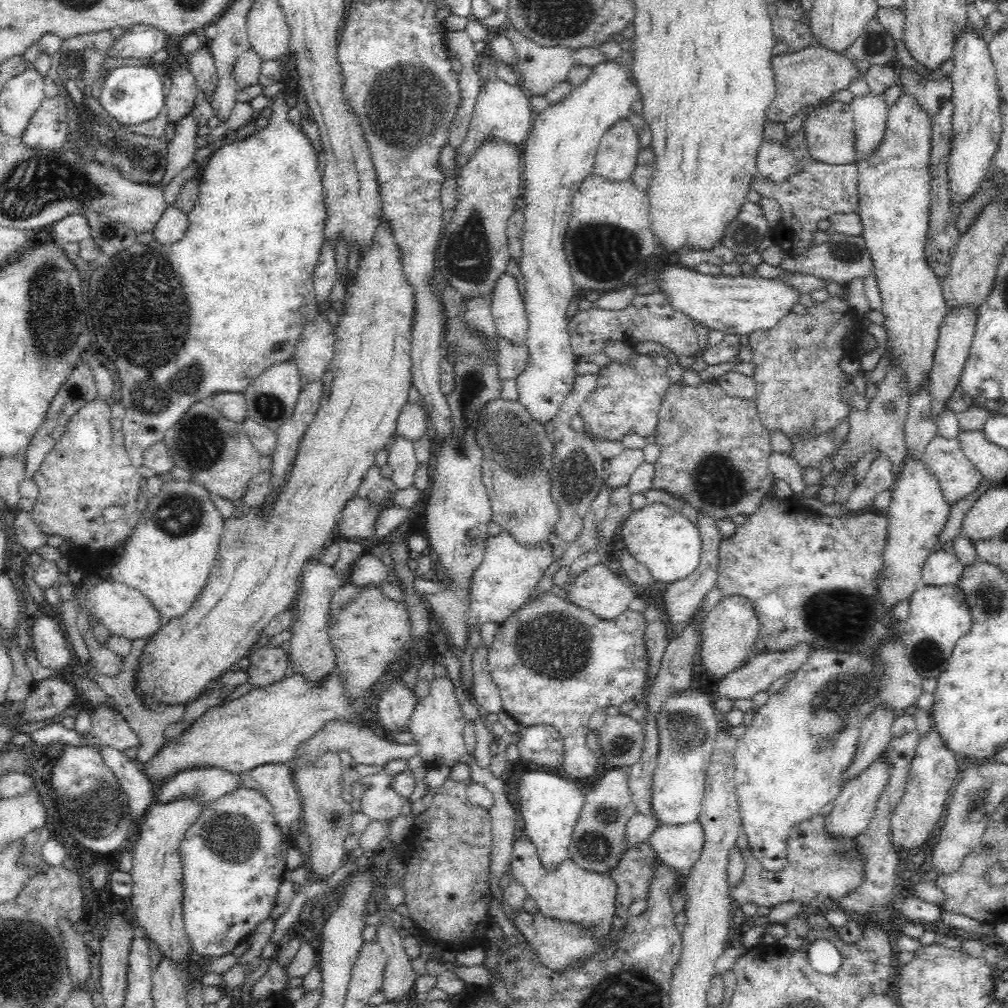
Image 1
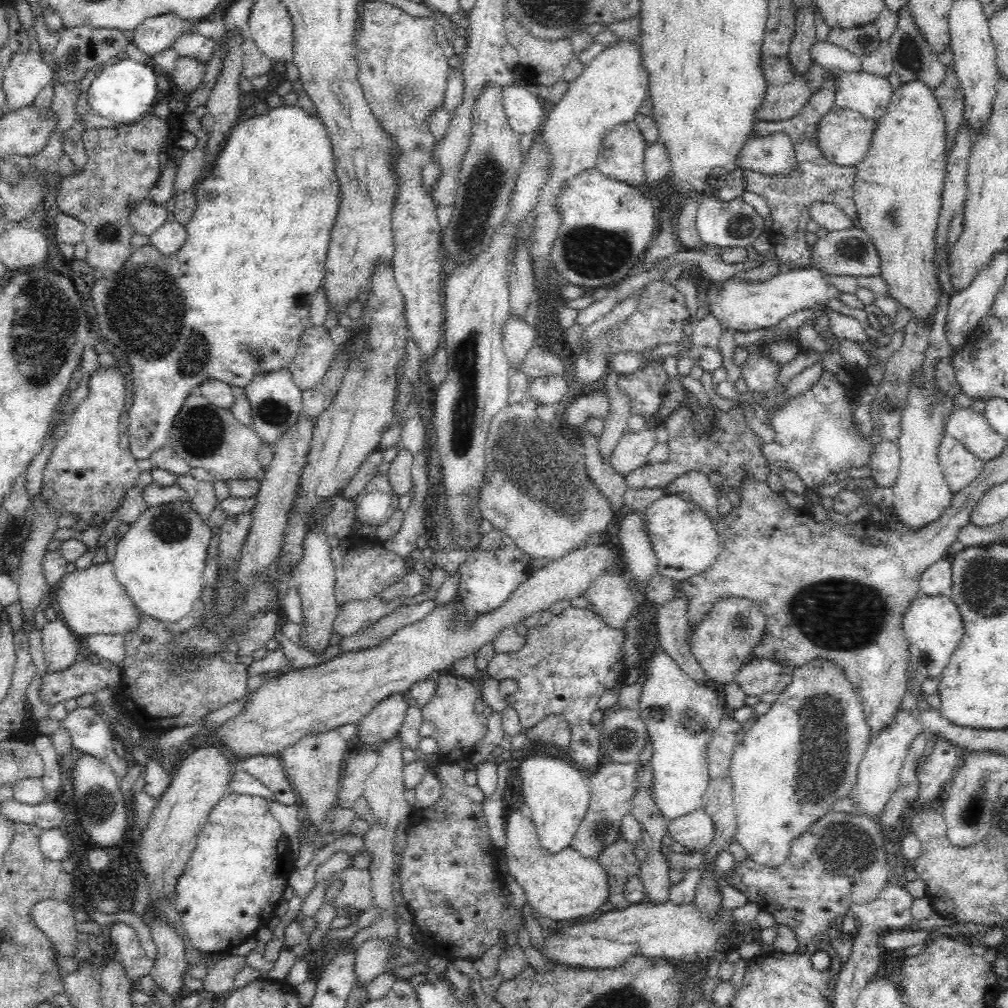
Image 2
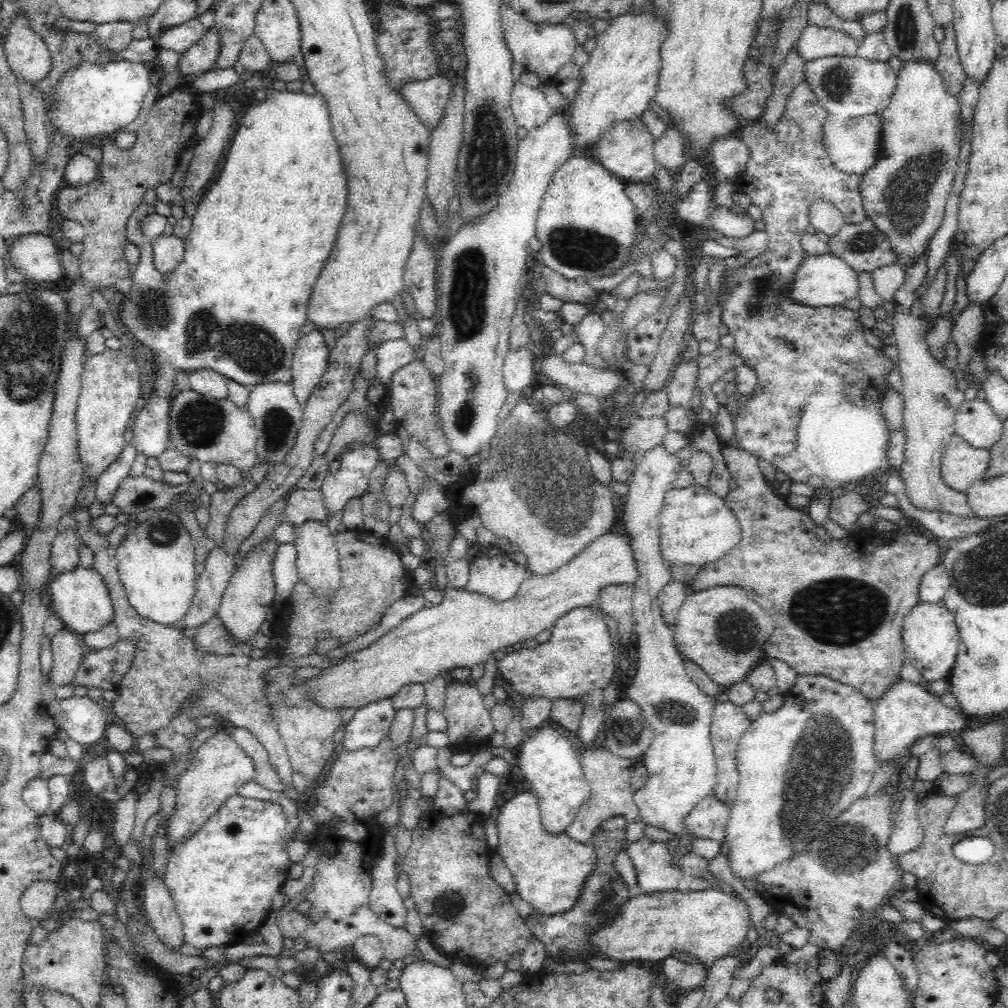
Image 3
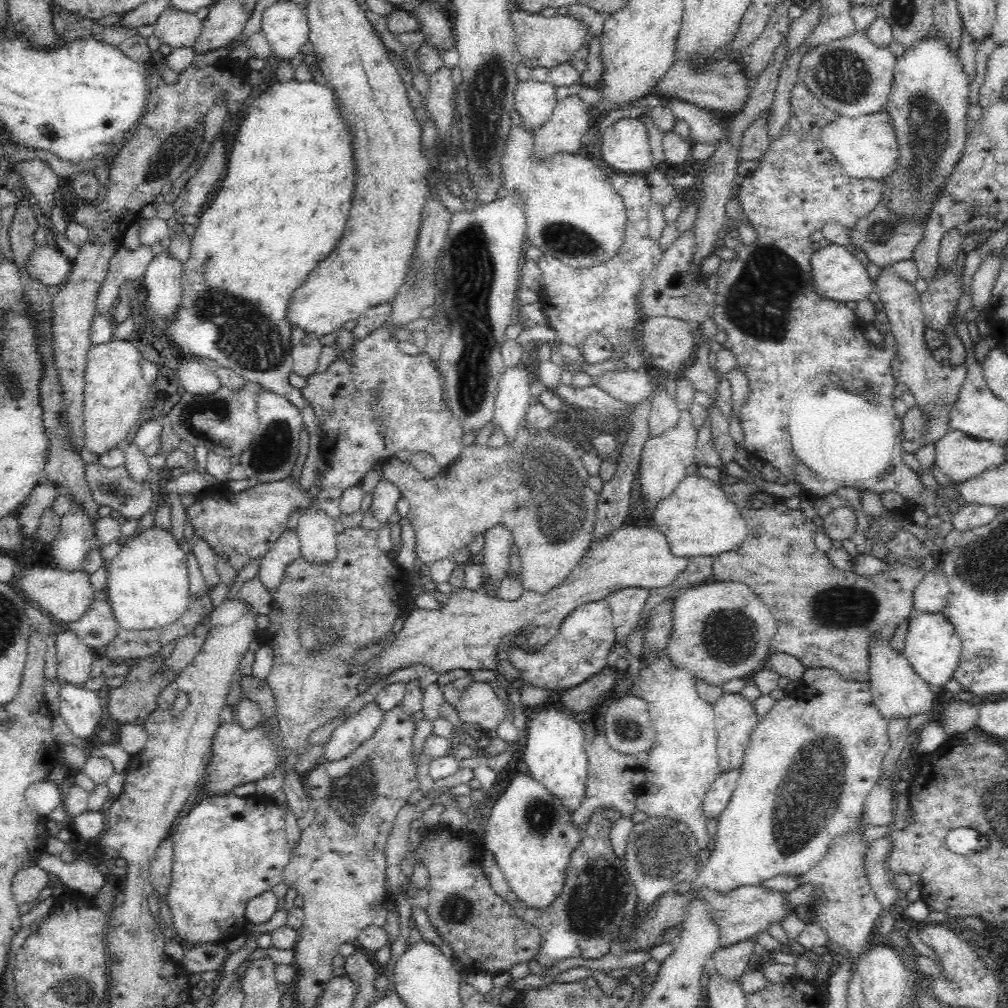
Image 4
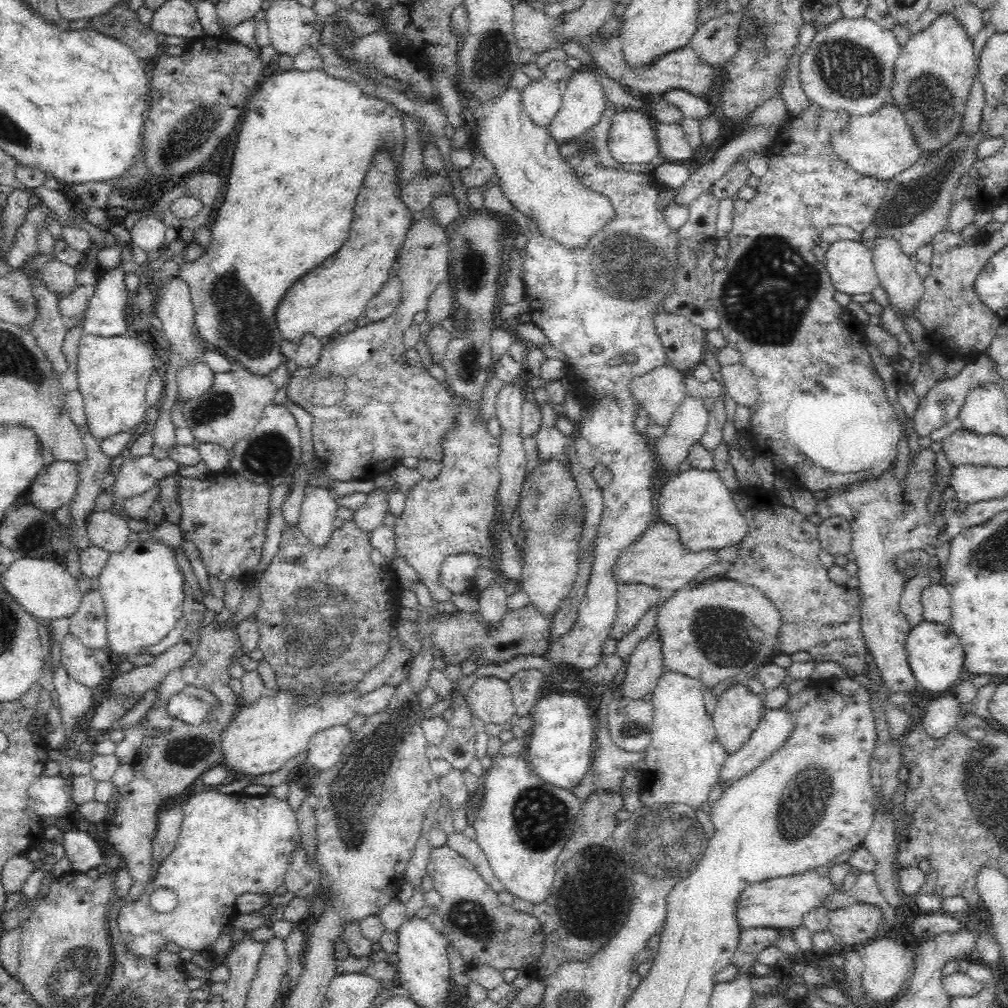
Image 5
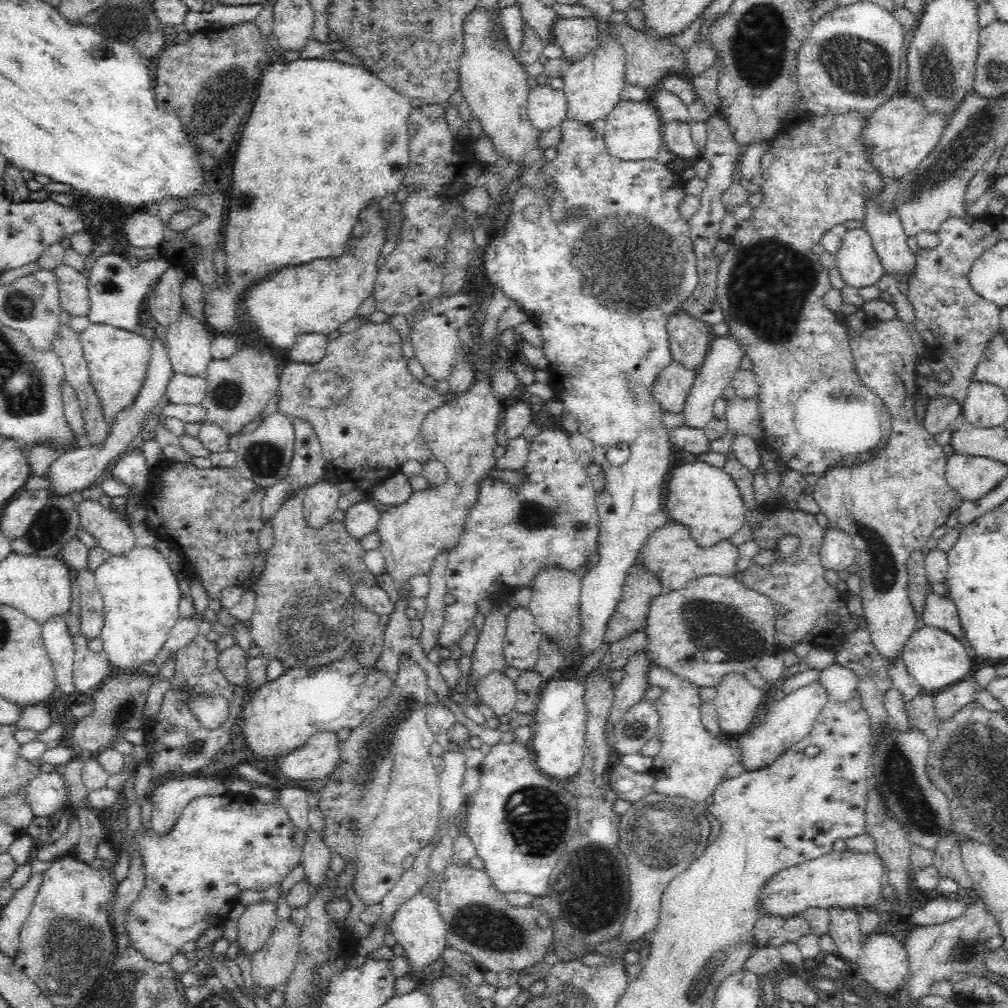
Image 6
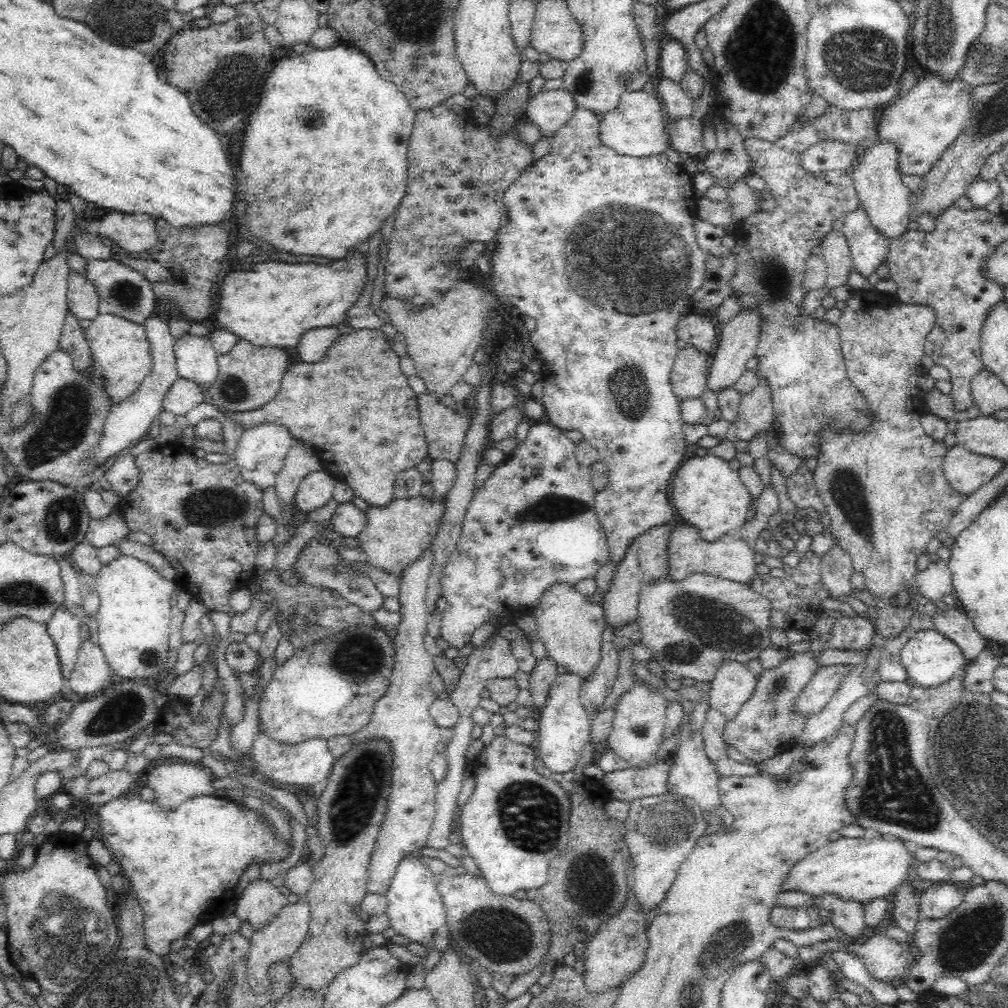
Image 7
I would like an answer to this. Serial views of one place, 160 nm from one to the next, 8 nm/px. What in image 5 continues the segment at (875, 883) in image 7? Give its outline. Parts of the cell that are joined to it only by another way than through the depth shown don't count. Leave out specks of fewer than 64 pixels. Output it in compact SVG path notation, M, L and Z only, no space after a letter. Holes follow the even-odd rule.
M825 868L808 870L788 877L772 878L747 886L740 894L736 916L742 928L790 928L803 924L803 916L824 908L826 898L836 892L844 892L843 887L836 888Z

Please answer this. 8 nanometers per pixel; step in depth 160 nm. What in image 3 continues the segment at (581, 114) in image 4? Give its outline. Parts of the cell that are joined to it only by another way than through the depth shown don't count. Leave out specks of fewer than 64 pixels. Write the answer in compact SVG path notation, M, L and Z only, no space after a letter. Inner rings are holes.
M565 111L553 113L544 124L529 130L517 146L517 160L508 190L500 195L498 204L482 218L463 220L460 228L438 244L440 262L440 293L437 294L437 333L441 338L441 354L445 370L438 382L438 419L446 433L449 447L464 456L472 456L486 448L494 439L501 421L501 408L507 400L503 365L510 352L508 338L518 302L517 288L525 282L525 262L531 252L528 240L534 238L535 222L542 196L558 166L576 155L573 132L565 119Z

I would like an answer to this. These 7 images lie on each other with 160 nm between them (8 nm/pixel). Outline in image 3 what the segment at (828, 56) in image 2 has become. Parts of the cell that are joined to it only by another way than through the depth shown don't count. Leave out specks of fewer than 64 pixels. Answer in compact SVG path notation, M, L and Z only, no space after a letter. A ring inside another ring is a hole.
M809 25L802 31L794 49L806 62L822 58L822 56L834 56L834 54L854 56L857 54L857 48L858 44L849 32Z

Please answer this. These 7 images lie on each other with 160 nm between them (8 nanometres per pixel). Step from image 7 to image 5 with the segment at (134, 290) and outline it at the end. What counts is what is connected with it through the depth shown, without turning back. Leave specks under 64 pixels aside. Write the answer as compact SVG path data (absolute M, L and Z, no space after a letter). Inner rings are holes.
M297 68L284 70L278 74L270 75L266 81L259 83L258 88L252 93L245 106L244 120L242 120L240 132L238 132L238 142L236 142L236 150L234 150L234 160L232 160L224 202L218 208L216 220L208 226L212 236L210 246L200 258L190 263L182 263L179 270L179 277L189 284L191 290L191 299L195 310L195 332L208 350L220 351L232 360L233 364L238 364L238 366L264 377L268 377L268 374L283 362L283 356L280 353L282 335L280 335L280 329L278 329L276 319L274 319L276 306L280 304L288 286L292 286L302 274L310 272L320 262L324 262L329 256L332 256L346 242L348 232L350 232L350 224L352 224L352 216L354 216L354 202L357 201L358 190L368 174L374 156L378 156L378 152L389 152L394 165L396 165L396 170L398 170L405 149L406 134L402 120L406 116L405 112L401 112L391 102L362 93L354 81L334 77L319 68L310 69L308 72L302 72ZM129 247L122 249L122 260L114 268L101 268L97 273L95 290L87 302L83 312L83 326L85 334L97 334L98 336L120 336L128 331L128 323L125 317L126 305L132 302L133 295L124 283L124 265L131 262L132 253Z

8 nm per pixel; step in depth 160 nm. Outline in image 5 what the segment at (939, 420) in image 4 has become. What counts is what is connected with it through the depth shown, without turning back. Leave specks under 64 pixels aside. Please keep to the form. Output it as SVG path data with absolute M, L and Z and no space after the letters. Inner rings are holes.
M887 234L876 236L873 241L873 265L882 288L888 293L891 308L896 313L912 315L910 310L924 292L923 279L914 269L915 261Z

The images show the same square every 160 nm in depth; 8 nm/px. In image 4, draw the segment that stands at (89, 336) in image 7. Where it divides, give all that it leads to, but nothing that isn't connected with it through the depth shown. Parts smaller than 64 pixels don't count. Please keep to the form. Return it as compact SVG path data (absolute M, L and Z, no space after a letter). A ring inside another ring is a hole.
M116 339L104 344L90 344L85 367L83 416L85 445L97 456L110 448L123 446L146 402L149 386L141 369L142 353L128 339Z

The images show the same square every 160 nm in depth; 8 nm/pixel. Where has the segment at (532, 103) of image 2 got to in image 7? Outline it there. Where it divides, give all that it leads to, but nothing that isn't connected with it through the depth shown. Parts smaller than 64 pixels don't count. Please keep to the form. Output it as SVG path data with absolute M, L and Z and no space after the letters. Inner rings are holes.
M564 88L540 91L530 99L526 114L529 122L538 126L541 134L551 137L572 118L577 104L570 91Z

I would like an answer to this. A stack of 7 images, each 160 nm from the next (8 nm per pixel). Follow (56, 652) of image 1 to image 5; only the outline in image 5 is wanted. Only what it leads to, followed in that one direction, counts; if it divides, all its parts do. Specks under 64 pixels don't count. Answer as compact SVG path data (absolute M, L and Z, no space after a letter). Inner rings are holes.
M68 634L61 643L61 663L71 679L94 689L106 682L102 664L96 661L91 648L84 646L72 634Z

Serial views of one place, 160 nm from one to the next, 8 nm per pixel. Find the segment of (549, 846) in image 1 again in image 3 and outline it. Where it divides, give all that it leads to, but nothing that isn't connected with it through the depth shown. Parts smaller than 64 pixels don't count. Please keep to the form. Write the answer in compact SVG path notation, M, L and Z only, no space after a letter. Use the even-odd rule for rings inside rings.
M546 724L530 730L525 735L517 761L524 778L538 797L544 831L554 835L563 834L585 801L590 798L591 786L583 773L579 759L579 748L569 739L565 730Z

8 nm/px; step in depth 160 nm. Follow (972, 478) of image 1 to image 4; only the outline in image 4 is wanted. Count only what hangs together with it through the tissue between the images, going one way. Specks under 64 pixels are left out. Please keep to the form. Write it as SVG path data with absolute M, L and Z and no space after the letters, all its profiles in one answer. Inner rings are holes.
M955 429L935 443L935 452L934 462L944 474L950 476L955 486L1006 462L1004 444L976 439Z

